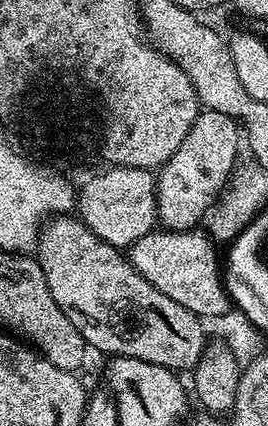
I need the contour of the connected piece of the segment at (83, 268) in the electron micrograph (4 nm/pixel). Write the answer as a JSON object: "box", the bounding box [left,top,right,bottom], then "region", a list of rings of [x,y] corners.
{"box":[36,215,208,372],"region":[[[69,215],[51,217],[39,231],[36,261],[41,265],[53,300],[93,351],[96,349],[105,356],[147,360],[148,364],[160,364],[175,372],[190,372],[206,350],[208,337],[202,327],[203,319],[176,304],[176,300],[168,300],[160,288],[152,288],[117,247],[100,240],[81,219]]]}

